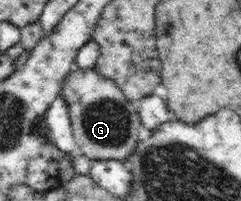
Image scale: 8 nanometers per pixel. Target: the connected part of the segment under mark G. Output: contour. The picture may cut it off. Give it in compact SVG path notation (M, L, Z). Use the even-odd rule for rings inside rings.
M94 68L87 71L72 69L60 91L67 102L73 136L78 152L96 160L126 162L143 136L137 104L126 98L118 83L105 79Z

